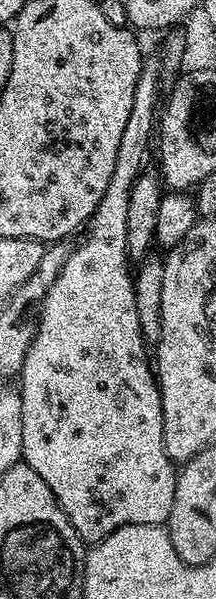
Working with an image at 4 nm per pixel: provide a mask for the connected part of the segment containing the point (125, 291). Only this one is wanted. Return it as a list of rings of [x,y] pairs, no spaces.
[[[144,61],[143,70],[137,80],[137,88],[133,92],[133,109],[129,112],[129,121],[125,124],[125,132],[121,136],[121,144],[117,147],[117,164],[113,164],[113,180],[109,180],[109,188],[105,188],[105,196],[101,196],[101,204],[91,214],[90,222],[86,223],[87,235],[79,247],[68,253],[65,264],[59,269],[59,274],[51,281],[51,287],[41,303],[41,313],[37,318],[35,338],[31,342],[29,352],[25,352],[23,367],[17,375],[17,389],[21,396],[21,448],[23,449],[22,461],[53,492],[59,506],[65,512],[69,524],[73,524],[75,531],[83,537],[84,543],[94,544],[107,538],[122,526],[133,524],[145,524],[146,526],[163,526],[173,508],[173,496],[175,495],[175,480],[177,477],[176,463],[165,452],[165,440],[163,439],[163,409],[161,408],[161,396],[156,371],[153,369],[152,359],[149,357],[149,343],[141,332],[141,320],[137,318],[137,300],[135,299],[135,279],[133,277],[133,263],[127,257],[127,240],[129,233],[129,196],[133,184],[145,169],[143,161],[147,153],[153,150],[153,135],[157,130],[157,111],[161,106],[161,94],[159,98],[159,66],[158,61]]]

